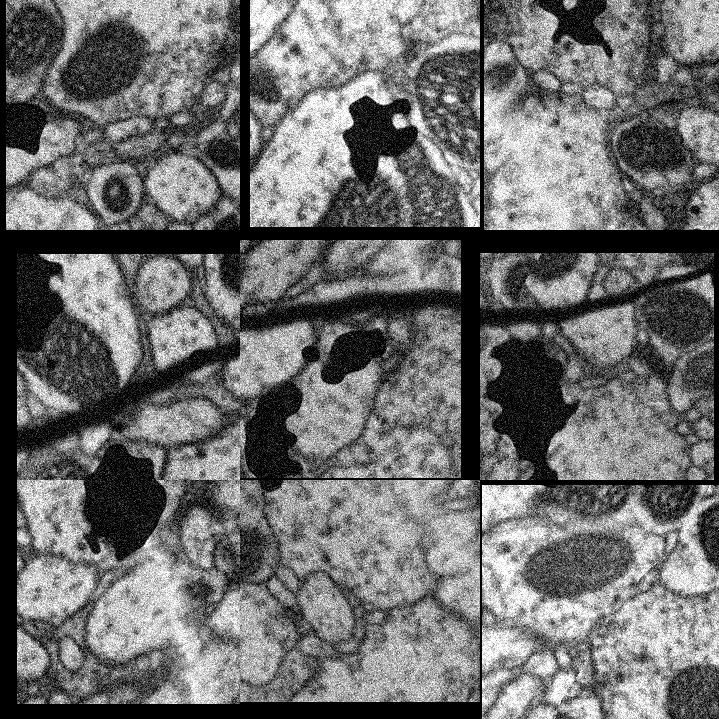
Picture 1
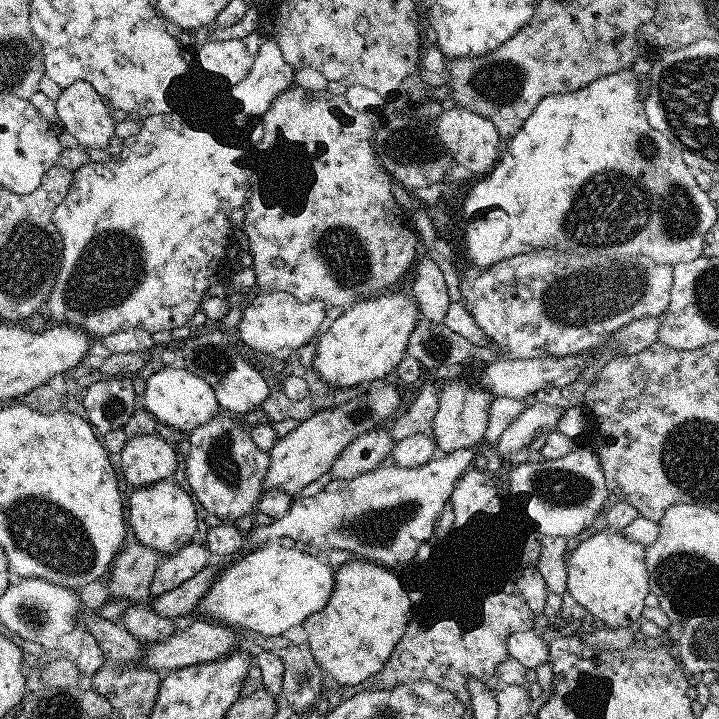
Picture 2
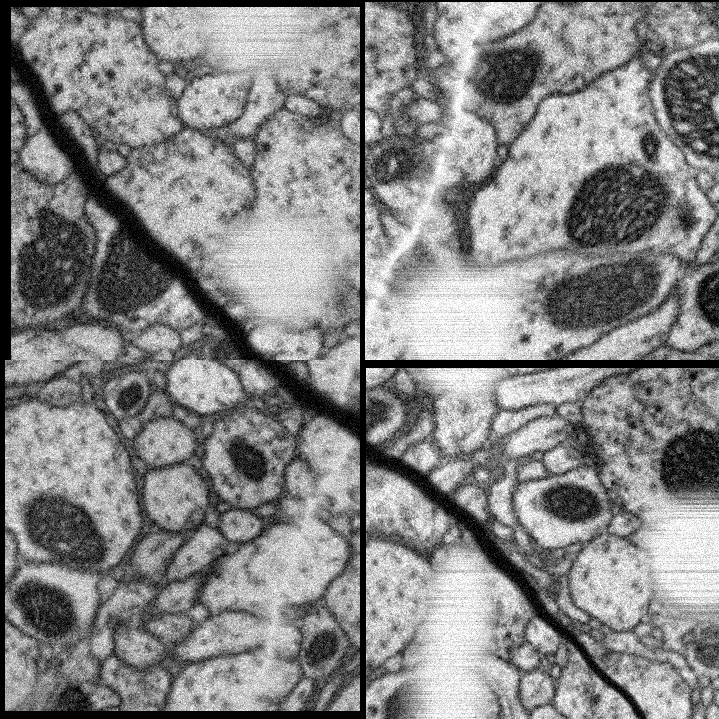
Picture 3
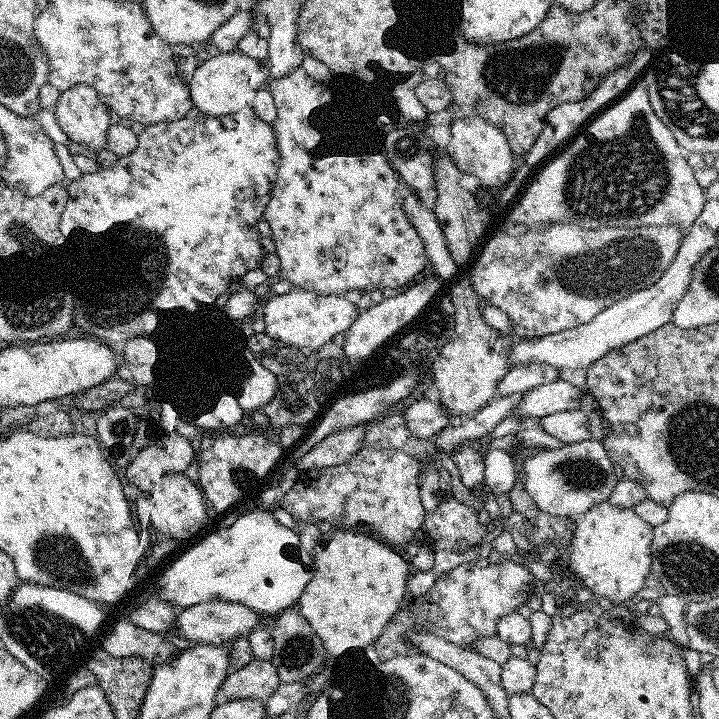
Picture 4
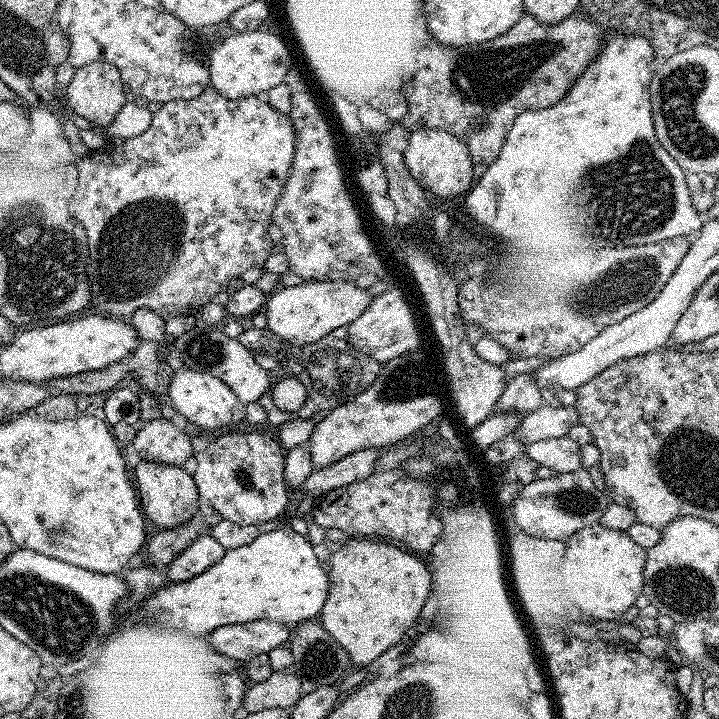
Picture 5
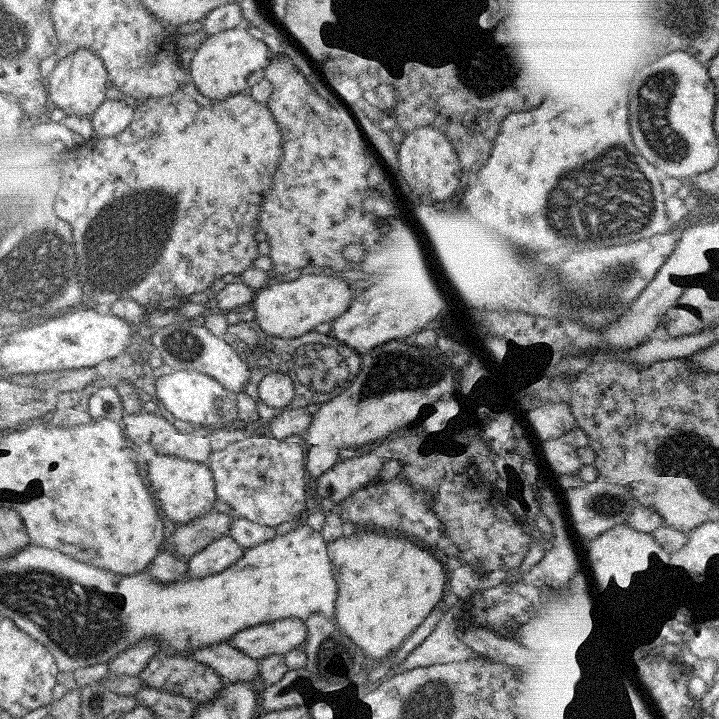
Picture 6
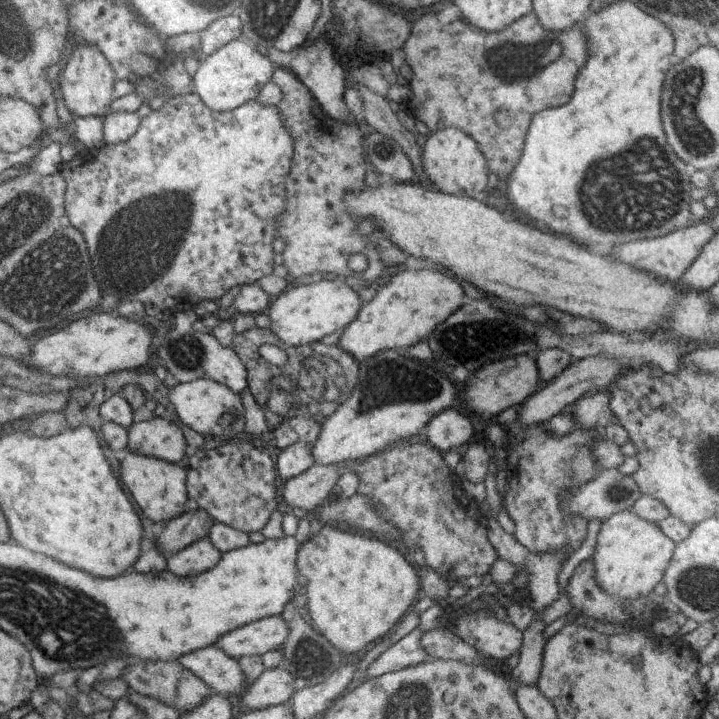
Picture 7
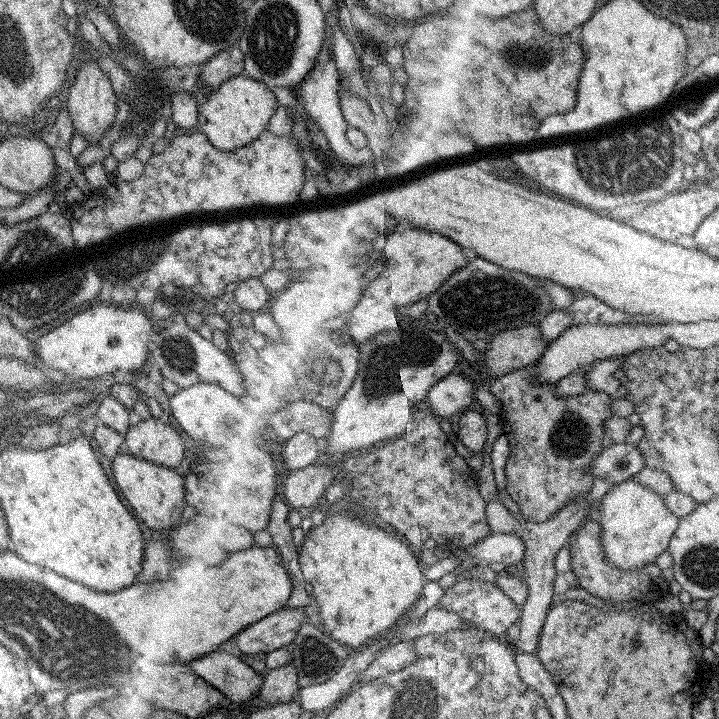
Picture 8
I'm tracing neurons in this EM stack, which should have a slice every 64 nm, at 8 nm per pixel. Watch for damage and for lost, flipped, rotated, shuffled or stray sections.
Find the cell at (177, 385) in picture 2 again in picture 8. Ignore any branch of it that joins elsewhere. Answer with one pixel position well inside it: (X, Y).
(214, 417)

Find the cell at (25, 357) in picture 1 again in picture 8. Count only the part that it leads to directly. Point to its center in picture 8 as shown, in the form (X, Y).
(61, 512)

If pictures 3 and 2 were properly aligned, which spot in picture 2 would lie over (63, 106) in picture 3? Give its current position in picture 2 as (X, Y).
(75, 71)

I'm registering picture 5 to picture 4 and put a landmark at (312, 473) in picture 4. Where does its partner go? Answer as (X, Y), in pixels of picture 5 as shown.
(334, 490)

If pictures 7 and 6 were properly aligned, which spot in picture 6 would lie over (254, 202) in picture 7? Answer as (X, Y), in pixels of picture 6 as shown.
(247, 195)

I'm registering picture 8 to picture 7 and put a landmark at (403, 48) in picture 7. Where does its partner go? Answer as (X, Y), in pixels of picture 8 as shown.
(402, 54)

